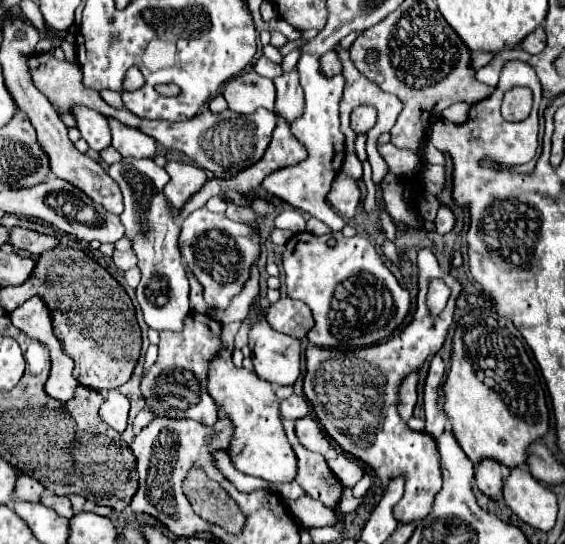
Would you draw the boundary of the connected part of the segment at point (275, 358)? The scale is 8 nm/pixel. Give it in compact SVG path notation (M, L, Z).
M264 318L252 322L248 338L256 376L276 386L292 386L300 376L300 340L272 332Z

